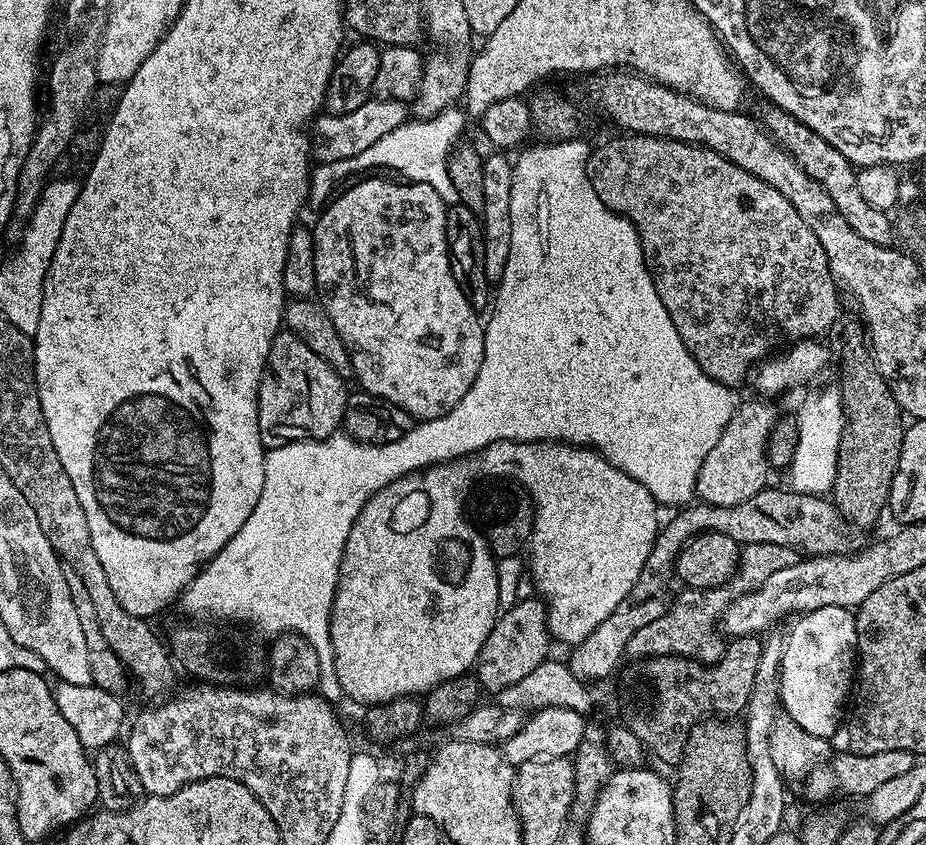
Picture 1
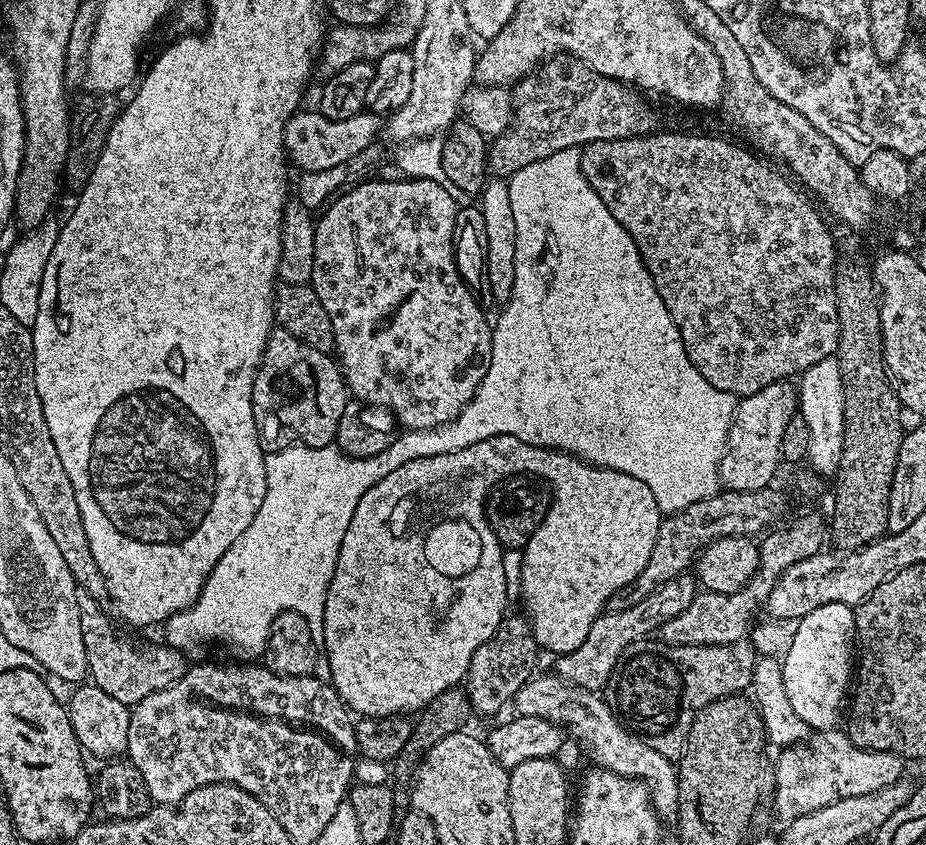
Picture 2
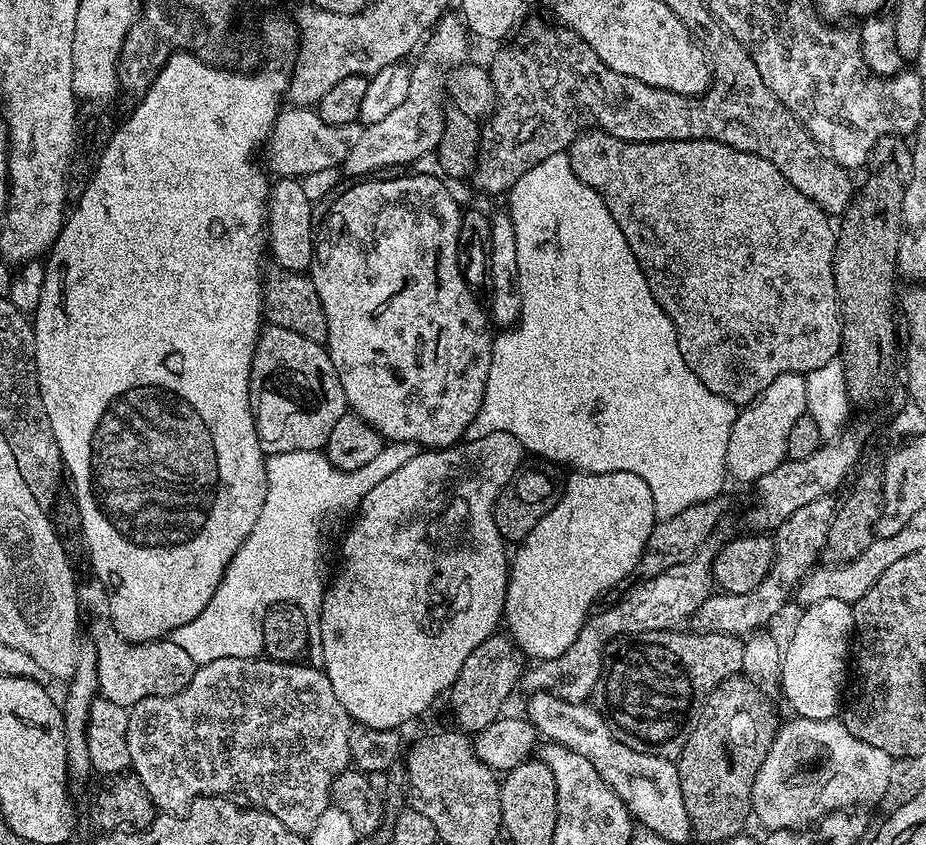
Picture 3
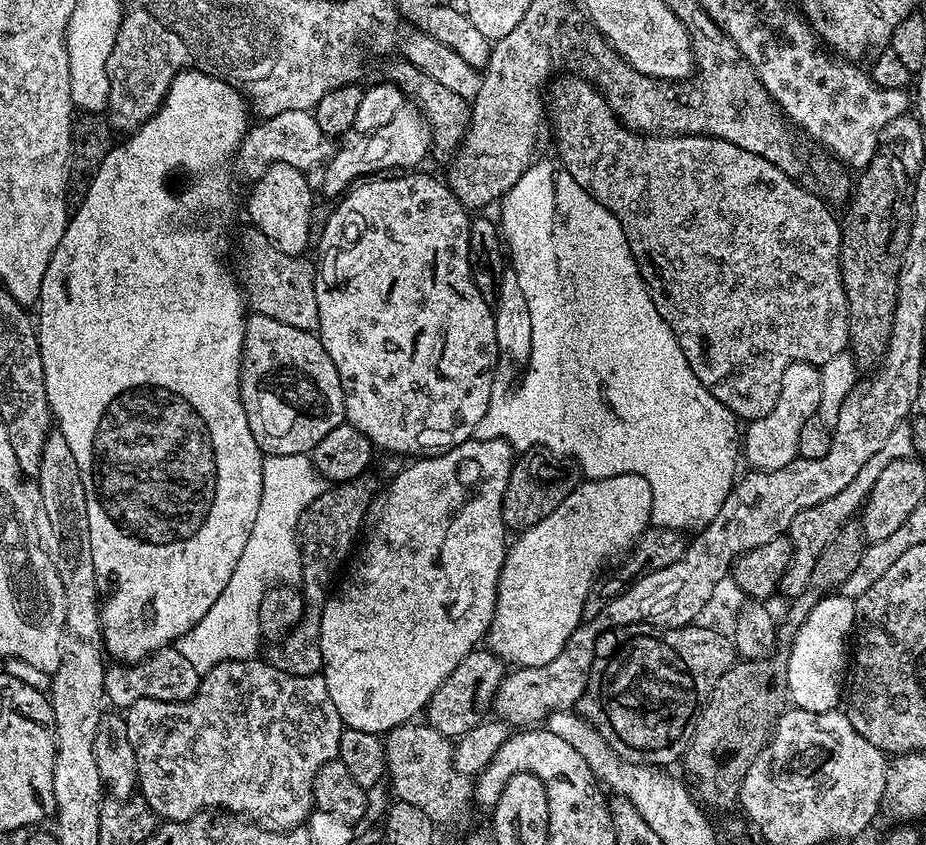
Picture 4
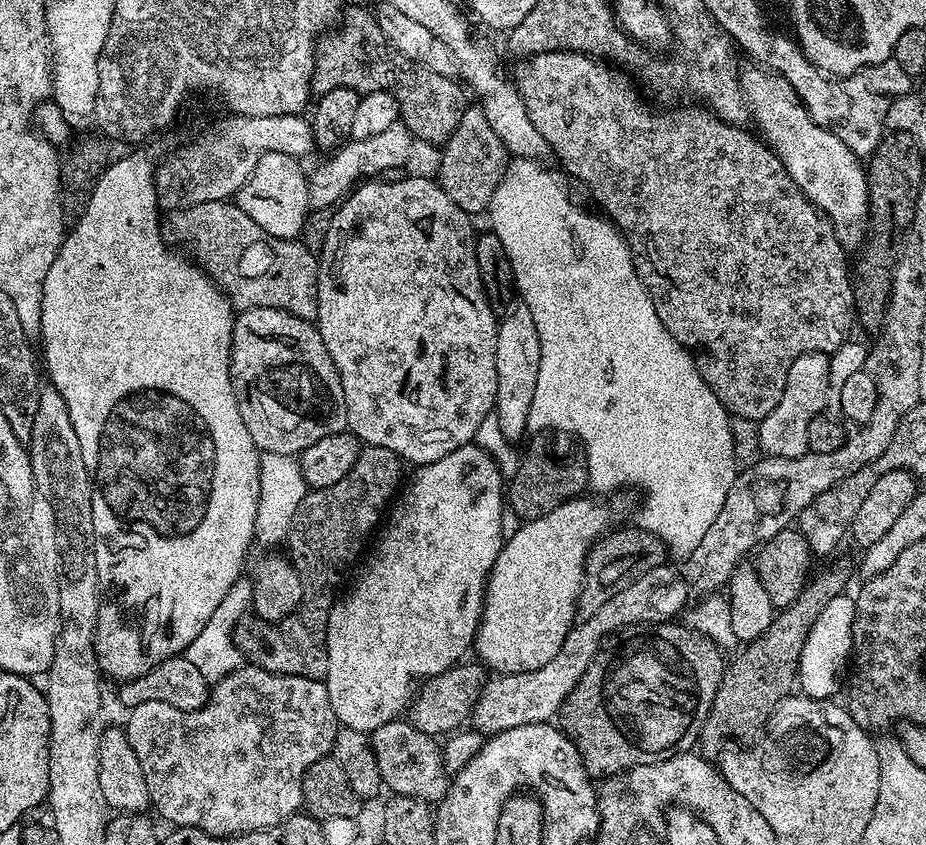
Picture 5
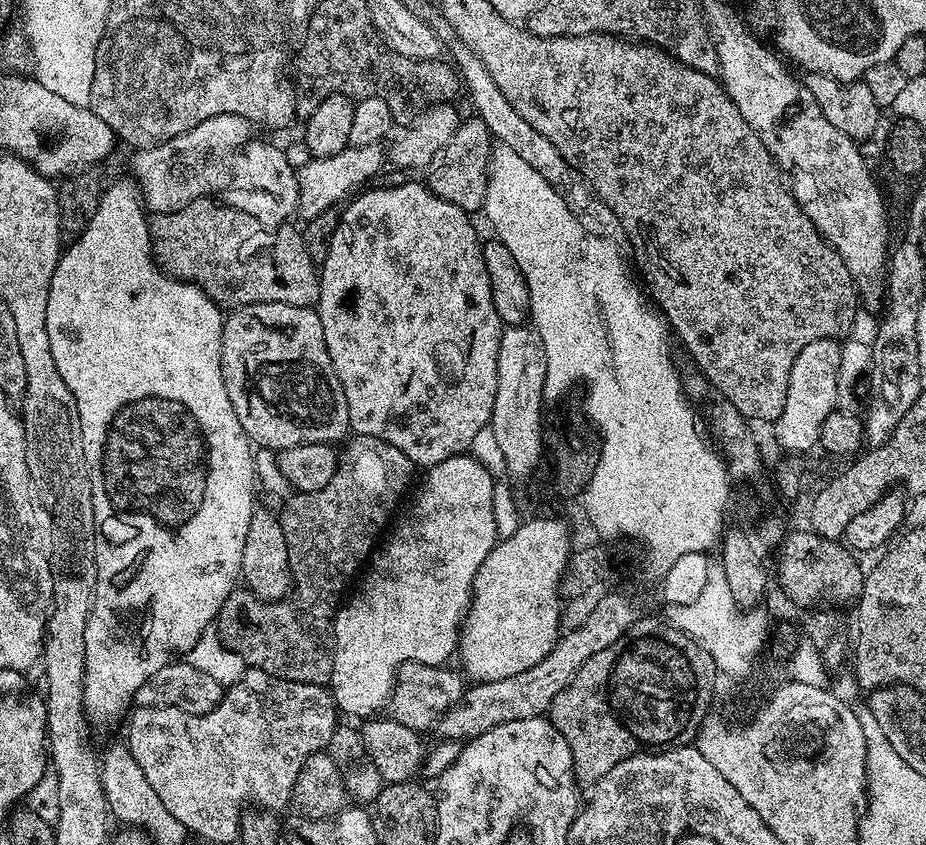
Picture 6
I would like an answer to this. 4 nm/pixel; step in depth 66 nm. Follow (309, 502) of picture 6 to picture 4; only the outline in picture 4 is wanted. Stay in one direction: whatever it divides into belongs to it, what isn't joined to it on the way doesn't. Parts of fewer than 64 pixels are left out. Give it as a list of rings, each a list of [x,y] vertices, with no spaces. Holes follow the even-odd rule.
[[[364,482],[338,484],[323,492],[301,516],[298,525],[298,543],[302,562],[300,580],[302,585],[304,584],[302,595],[307,607],[304,610],[304,617],[289,632],[288,637],[279,646],[269,647],[272,649],[266,653],[268,663],[278,670],[295,676],[315,676],[323,669],[320,649],[320,609],[324,607],[330,589],[337,579],[336,571],[340,567],[341,569],[345,567],[344,559],[348,555],[351,557],[357,547],[358,537],[365,527],[366,517],[370,512],[373,495],[373,489],[368,489]]]

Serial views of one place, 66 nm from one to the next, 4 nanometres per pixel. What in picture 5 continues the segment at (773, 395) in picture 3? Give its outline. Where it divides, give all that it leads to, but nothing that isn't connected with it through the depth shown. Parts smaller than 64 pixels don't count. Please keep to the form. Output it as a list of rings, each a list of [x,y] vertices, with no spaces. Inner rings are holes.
[[[807,352],[790,366],[786,374],[786,390],[782,390],[782,398],[766,418],[759,421],[760,448],[764,456],[778,458],[798,458],[809,452],[806,433],[815,416],[821,415],[828,404],[828,388],[830,389],[829,357],[823,352]]]

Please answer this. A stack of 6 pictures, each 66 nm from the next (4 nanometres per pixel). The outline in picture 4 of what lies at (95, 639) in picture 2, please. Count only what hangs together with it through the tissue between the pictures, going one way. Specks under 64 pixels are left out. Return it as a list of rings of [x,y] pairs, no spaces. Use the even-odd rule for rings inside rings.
[[[175,646],[163,648],[138,664],[112,662],[104,669],[104,694],[107,703],[116,710],[127,710],[142,698],[154,698],[162,702],[182,702],[200,688],[202,673],[194,670]]]

